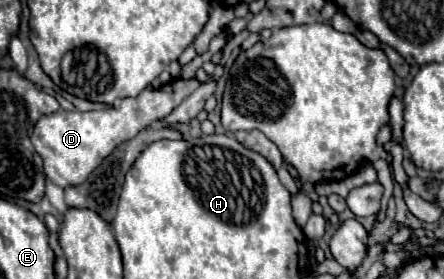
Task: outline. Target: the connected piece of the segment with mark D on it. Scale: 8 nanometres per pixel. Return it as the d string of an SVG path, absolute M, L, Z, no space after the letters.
M179 78L157 90L143 90L135 98L123 98L121 110L117 108L103 108L91 112L63 110L41 116L33 128L31 142L35 146L35 152L43 158L43 170L47 180L61 188L81 184L101 164L101 160L109 156L121 142L131 140L145 126L151 126L153 122L169 116L171 110L175 110L195 88L199 88L199 82L195 78L191 80Z

